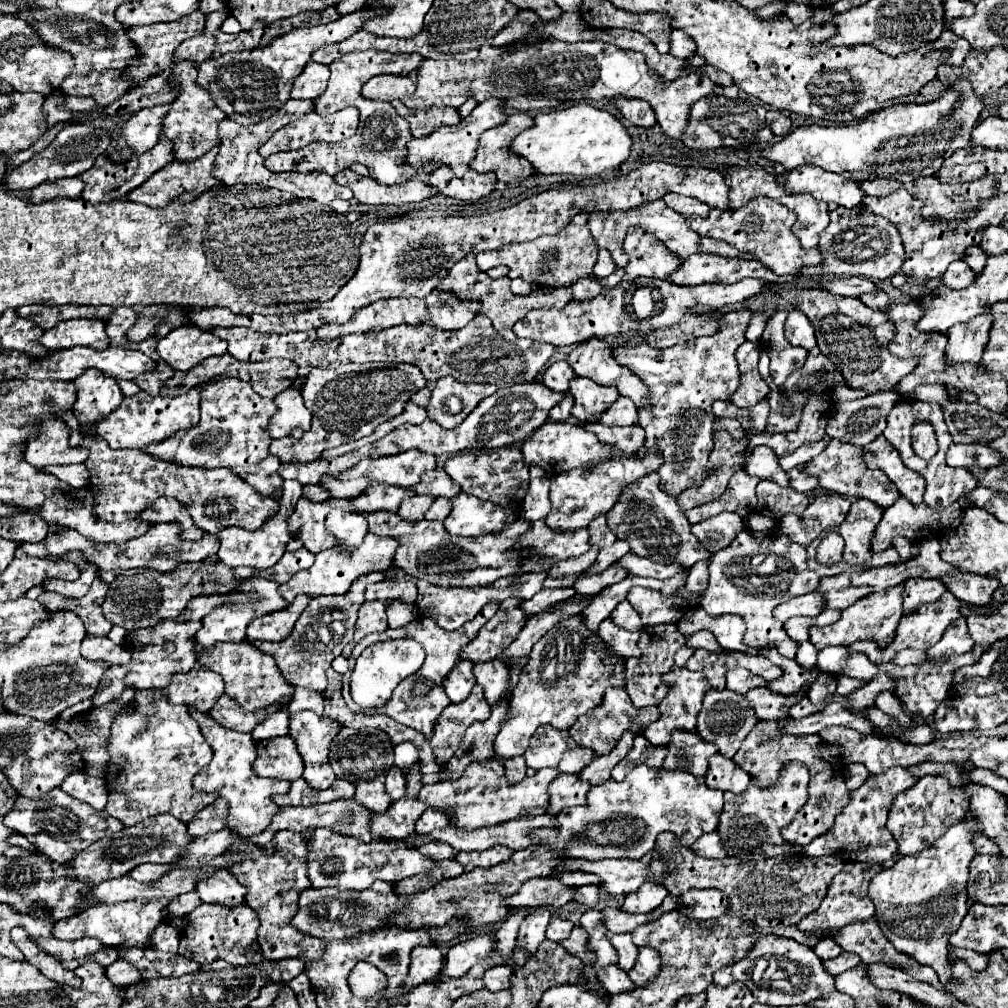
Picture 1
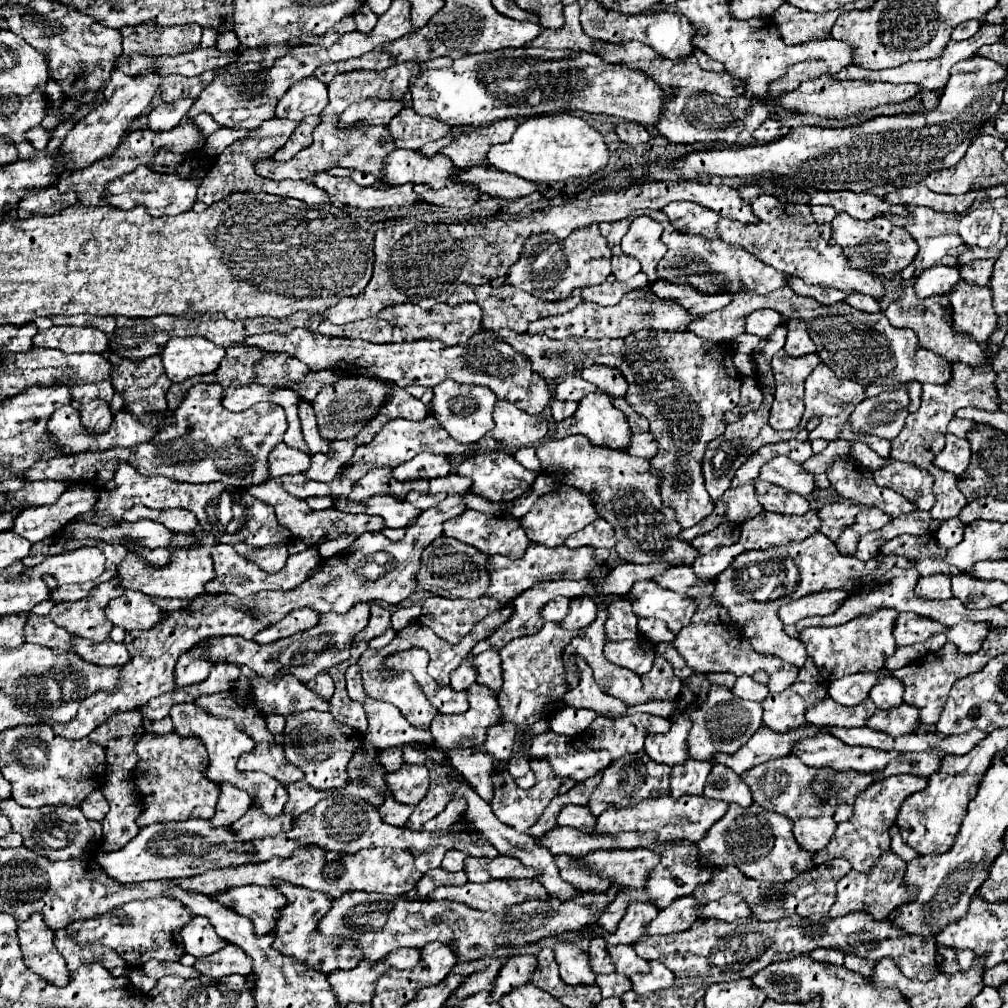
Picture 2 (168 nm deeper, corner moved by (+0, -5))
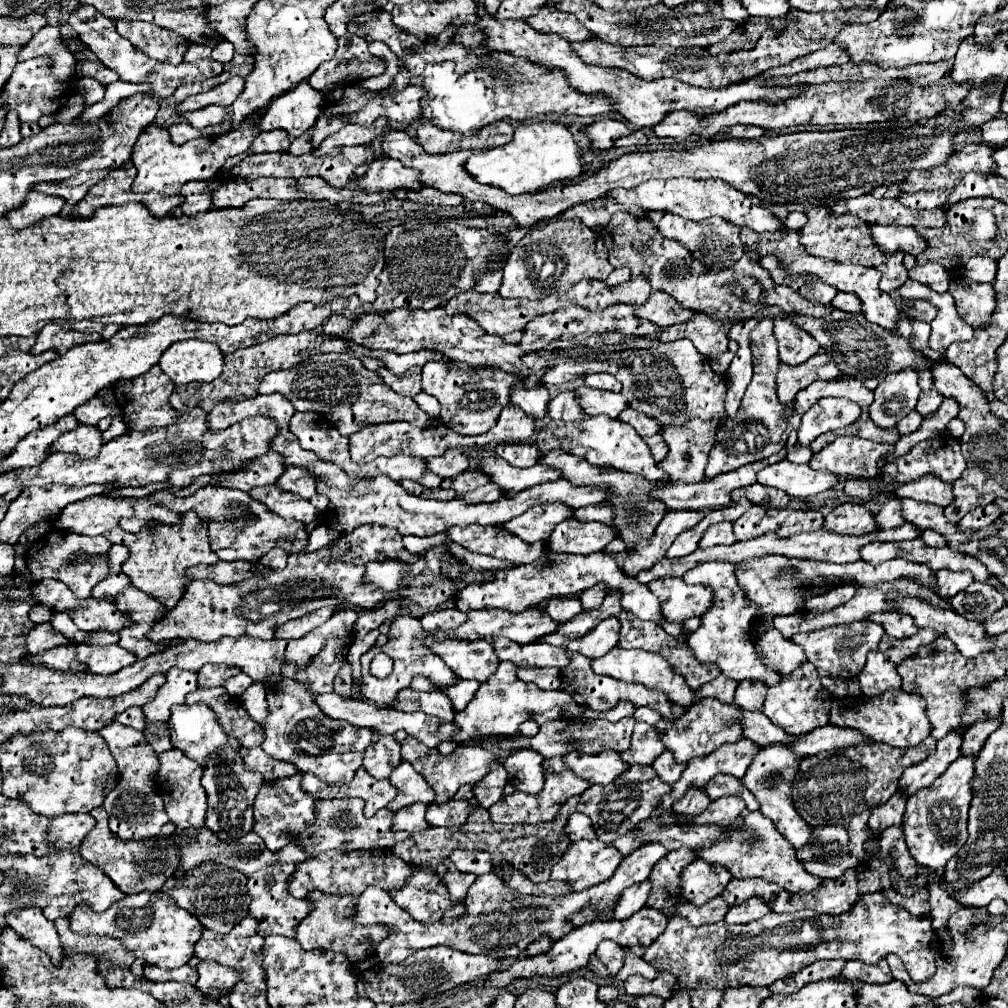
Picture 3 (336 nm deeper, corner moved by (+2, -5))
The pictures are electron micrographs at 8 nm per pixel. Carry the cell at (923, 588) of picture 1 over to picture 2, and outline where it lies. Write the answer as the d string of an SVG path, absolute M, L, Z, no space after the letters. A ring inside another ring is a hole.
M936 573L930 577L922 577L916 585L916 593L924 599L950 599L950 575Z

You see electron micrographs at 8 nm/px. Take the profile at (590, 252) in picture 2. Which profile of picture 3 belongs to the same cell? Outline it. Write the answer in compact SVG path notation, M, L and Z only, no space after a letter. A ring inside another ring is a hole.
M556 221L550 225L558 225L556 231L530 231L512 251L508 257L508 263L504 265L504 277L500 295L502 297L526 297L526 299L542 299L550 293L564 293L570 287L574 287L582 279L600 279L604 281L614 267L608 263L608 251L604 247L604 241L598 231L586 227L582 221Z

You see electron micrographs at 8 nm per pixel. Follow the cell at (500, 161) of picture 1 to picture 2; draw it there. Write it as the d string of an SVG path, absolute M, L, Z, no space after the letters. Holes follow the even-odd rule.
M502 119L488 127L468 129L454 137L446 147L440 149L442 155L450 157L456 167L472 167L472 165L486 165L486 153L496 143L506 143L512 139L518 127L516 119Z

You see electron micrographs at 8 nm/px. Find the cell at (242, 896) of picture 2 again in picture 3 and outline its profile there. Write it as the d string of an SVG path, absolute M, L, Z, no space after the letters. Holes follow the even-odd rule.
M276 863L276 867L266 867L264 871L258 871L248 879L248 895L250 895L250 917L254 917L258 923L258 935L284 935L294 937L296 925L310 913L310 905L306 901L296 899L288 891L288 879L294 871L292 863Z

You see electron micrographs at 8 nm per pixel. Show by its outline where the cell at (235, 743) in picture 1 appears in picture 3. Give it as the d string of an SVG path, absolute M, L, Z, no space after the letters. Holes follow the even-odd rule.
M198 703L198 705L176 705L176 707L172 707L172 715L170 715L170 719L168 719L168 725L170 725L172 745L178 747L180 751L184 751L186 757L190 757L192 761L196 761L196 763L200 763L200 765L206 765L206 761L208 761L214 753L218 753L218 751L222 751L222 749L226 749L226 747L234 749L236 753L242 751L240 741L238 741L236 737L230 737L230 735L220 727L220 723L218 723L218 719L216 719L216 713L214 713L208 705L204 705L204 703Z

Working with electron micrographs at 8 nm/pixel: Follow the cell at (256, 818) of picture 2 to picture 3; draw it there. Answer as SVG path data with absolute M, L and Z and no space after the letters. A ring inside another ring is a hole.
M296 773L294 777L280 779L280 781L268 781L260 787L256 801L254 801L254 825L252 831L258 833L266 847L272 851L278 851L280 847L288 845L300 831L312 825L314 819L314 799L302 791L300 787L302 773Z

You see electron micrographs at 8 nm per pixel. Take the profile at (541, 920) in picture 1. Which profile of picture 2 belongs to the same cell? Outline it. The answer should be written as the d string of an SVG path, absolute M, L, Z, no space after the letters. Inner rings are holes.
M534 955L510 957L502 965L498 979L494 979L494 991L490 993L490 1001L500 1003L502 995L508 995L510 991L514 991L514 987L522 987L522 985L530 983L530 975L534 973L536 965L538 965L538 961Z

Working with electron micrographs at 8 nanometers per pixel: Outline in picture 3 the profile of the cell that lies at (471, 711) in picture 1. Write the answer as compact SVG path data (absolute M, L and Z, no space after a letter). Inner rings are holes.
M502 661L492 675L492 679L484 681L480 689L476 691L474 699L466 705L466 709L458 711L454 717L454 723L458 731L454 733L456 743L470 743L470 741L482 741L484 737L500 737L500 735L514 735L518 731L518 725L528 719L528 713L536 715L536 723L546 723L552 719L570 719L570 717L586 717L586 719L608 719L608 721L620 721L622 717L634 715L632 703L618 703L610 711L592 711L590 707L580 707L574 703L572 695L566 691L544 691L534 683L524 683L516 677L516 663Z

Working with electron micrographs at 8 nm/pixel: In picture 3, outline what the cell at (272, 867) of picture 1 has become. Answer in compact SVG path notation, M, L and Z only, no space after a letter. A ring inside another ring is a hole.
M312 891L306 899L312 905L312 911L296 927L296 941L304 949L332 949L332 951L342 953L348 947L352 947L356 941L372 939L374 943L378 943L386 935L384 927L380 927L380 925L366 927L366 925L356 925L354 921L348 919L348 915L352 913L352 907L356 903L356 897L336 897L336 895L326 895L326 893L320 893L320 891Z

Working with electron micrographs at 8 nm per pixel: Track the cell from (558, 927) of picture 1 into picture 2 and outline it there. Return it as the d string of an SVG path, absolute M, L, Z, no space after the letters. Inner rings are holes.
M558 943L556 949L556 963L560 965L560 979L566 985L594 985L596 973L590 967L588 955L582 953L576 945Z

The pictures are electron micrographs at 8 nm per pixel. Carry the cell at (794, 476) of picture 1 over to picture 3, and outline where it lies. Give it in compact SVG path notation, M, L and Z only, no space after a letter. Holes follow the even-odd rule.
M836 437L822 451L814 453L808 465L840 477L872 479L878 475L878 459L892 451L894 447L888 443L876 443L862 437Z

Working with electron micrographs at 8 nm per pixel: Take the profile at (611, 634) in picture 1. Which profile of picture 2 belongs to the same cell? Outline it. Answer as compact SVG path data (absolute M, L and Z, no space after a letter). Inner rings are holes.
M632 639L632 641L610 641L604 645L604 655L610 663L616 663L618 667L626 667L634 671L636 675L644 675L654 665L654 649L644 639Z

